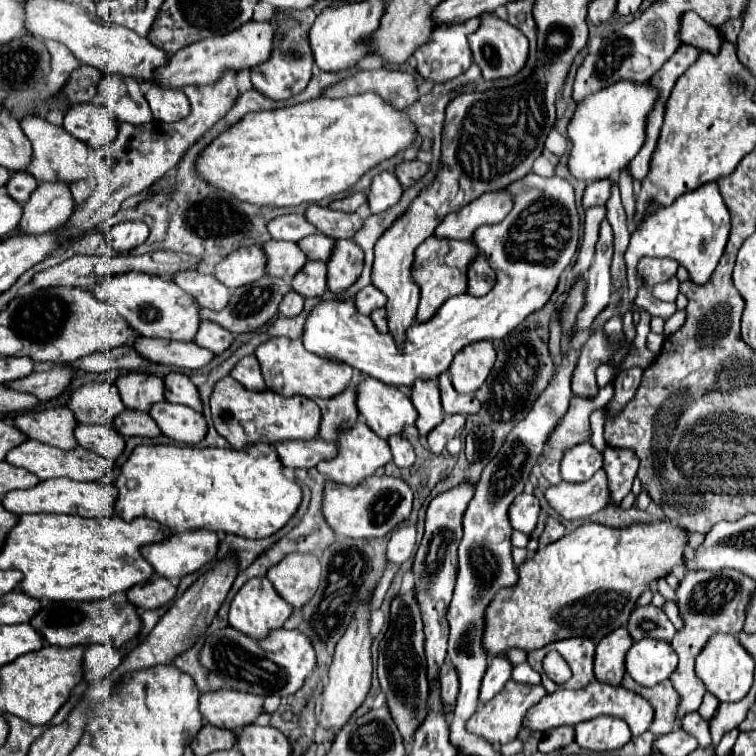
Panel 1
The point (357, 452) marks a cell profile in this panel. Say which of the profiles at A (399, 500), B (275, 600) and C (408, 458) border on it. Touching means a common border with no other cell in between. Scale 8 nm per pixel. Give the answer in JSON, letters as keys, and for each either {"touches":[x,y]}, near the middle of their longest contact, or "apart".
{"A":{"touches":[347,485]},"B":"apart","C":{"touches":[390,450]}}

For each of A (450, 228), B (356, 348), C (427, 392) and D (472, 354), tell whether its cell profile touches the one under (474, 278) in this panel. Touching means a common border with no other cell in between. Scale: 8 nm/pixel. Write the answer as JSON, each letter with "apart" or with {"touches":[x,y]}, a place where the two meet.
{"A":"apart","B":{"touches":[495,281]},"C":"apart","D":"apart"}

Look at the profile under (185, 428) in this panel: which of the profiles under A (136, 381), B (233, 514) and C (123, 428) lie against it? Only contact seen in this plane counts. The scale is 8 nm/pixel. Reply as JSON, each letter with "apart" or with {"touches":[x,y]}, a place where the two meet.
{"A":{"touches":[154,404]},"B":{"touches":[187,445]},"C":{"touches":[155,422]}}

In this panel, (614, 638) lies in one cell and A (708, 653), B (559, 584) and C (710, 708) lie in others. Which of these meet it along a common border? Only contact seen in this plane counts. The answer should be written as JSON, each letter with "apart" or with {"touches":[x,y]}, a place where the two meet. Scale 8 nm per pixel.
{"A":"apart","B":{"touches":[611,632]},"C":"apart"}

